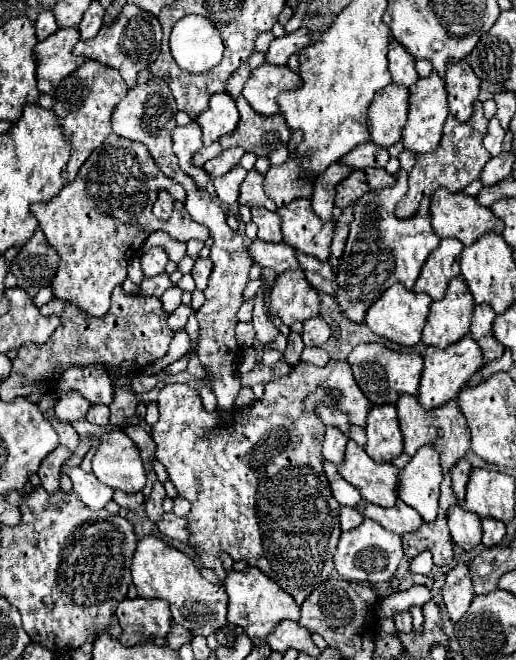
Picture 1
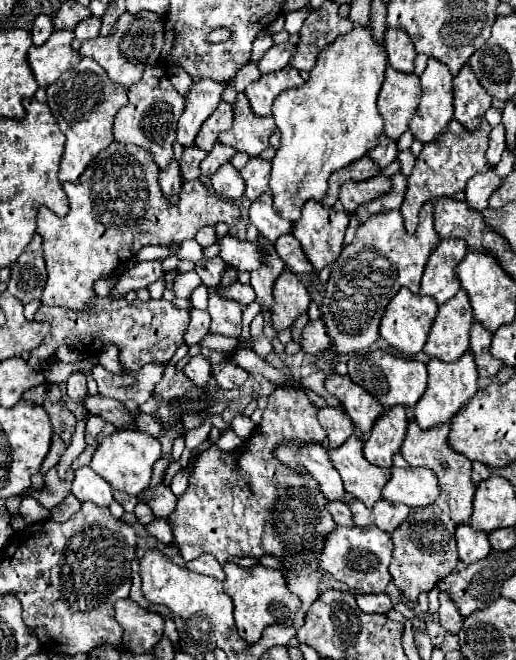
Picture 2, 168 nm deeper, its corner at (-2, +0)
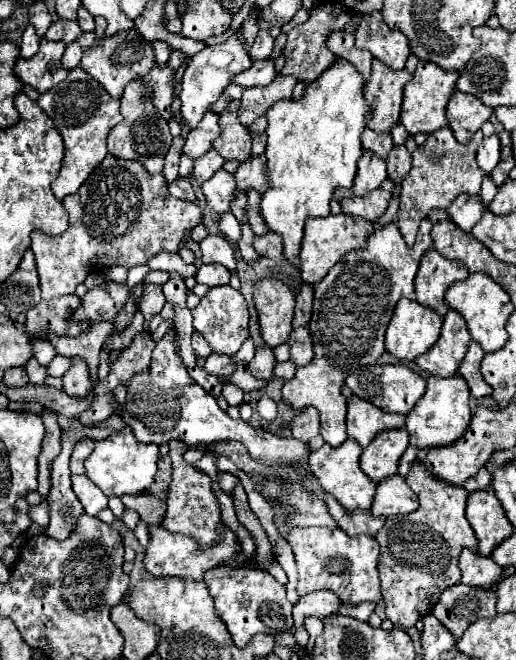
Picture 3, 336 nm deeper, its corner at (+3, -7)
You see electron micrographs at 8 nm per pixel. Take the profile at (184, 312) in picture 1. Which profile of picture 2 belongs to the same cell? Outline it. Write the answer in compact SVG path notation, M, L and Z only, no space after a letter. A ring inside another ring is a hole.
M189 310L189 326L187 326L187 332L183 334L183 340L187 346L191 344L199 344L201 338L209 332L209 314L207 312L201 312L201 310Z

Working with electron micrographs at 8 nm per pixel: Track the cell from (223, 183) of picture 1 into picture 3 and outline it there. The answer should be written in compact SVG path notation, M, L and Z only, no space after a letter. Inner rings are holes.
M224 169L216 171L212 179L202 183L202 193L206 197L206 203L214 213L226 213L230 211L230 201L232 201L232 191L236 191L236 181L234 175L226 173Z

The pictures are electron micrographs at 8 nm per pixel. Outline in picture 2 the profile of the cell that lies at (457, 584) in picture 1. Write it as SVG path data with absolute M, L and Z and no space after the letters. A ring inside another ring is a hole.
M441 592L439 602L441 602L441 606L439 606L439 622L441 622L441 626L445 630L457 634L461 624L463 624L463 618L461 618L461 614L457 610L457 604L453 604L453 600L449 598L449 592Z

